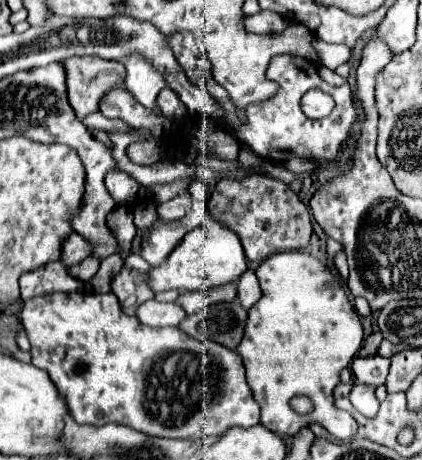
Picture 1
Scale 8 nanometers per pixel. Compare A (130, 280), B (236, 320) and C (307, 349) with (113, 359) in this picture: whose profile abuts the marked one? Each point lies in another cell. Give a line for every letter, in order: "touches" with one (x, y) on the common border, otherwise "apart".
A: touches (121, 306)
B: touches (204, 340)
C: touches (248, 384)

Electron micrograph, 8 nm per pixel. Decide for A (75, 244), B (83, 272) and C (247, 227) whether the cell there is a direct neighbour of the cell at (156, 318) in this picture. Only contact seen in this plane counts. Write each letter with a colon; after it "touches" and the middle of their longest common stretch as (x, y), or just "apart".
A: apart
B: apart
C: apart

